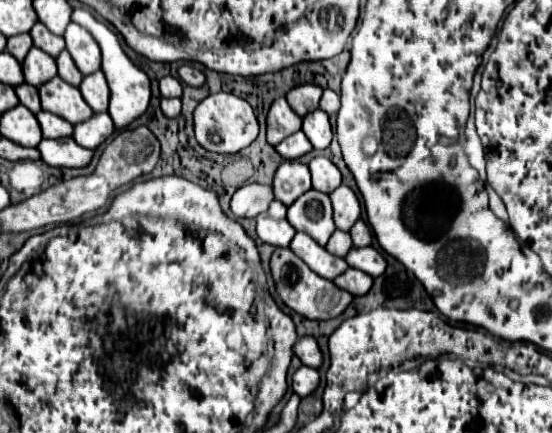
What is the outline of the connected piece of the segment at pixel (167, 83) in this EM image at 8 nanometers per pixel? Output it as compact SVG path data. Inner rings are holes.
M166 75L166 77L160 79L160 93L162 93L162 97L180 97L182 95L182 85L176 77Z

